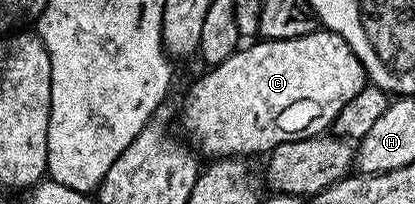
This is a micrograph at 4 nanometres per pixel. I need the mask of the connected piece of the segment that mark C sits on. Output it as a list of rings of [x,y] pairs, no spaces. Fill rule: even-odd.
[[[329,31],[279,41],[258,39],[247,45],[206,71],[210,73],[186,93],[182,129],[203,158],[246,159],[249,153],[269,154],[280,143],[325,134],[344,103],[368,84],[352,47]]]

